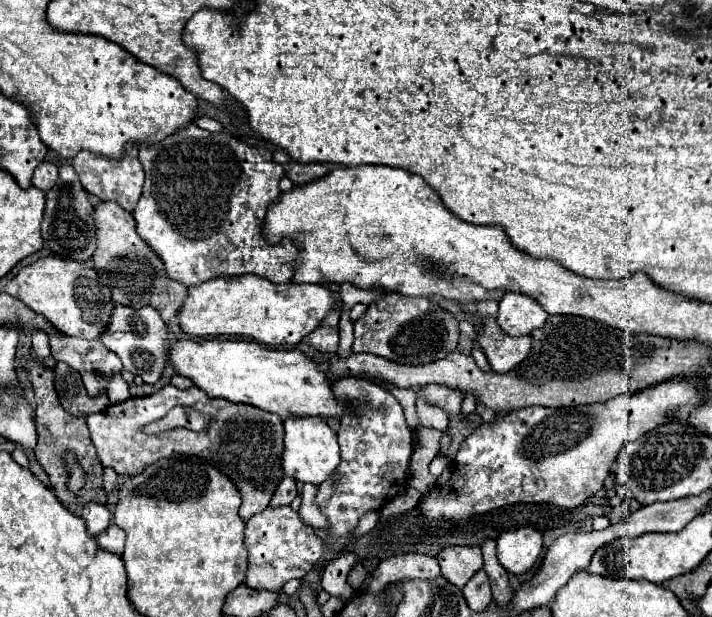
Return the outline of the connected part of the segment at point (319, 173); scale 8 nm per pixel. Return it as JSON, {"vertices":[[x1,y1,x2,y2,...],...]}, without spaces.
{"vertices":[[276,150,274,152,274,160,280,162,286,168,286,176,296,186,314,182,314,180,318,180,318,178,328,174,328,166,326,164,298,164,298,162,292,162,292,158,288,158,288,154,284,154,284,150]]}

